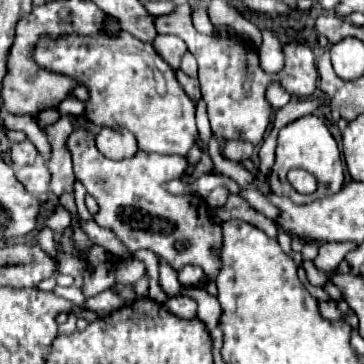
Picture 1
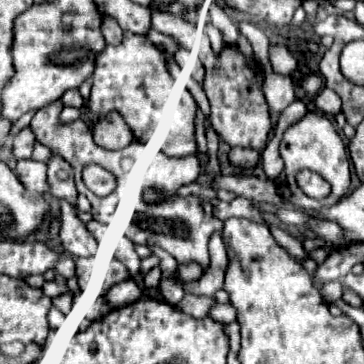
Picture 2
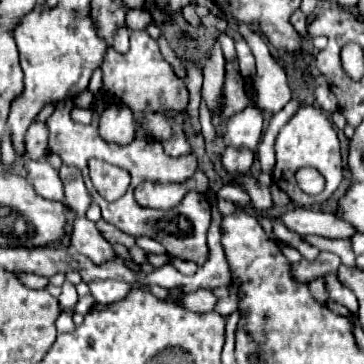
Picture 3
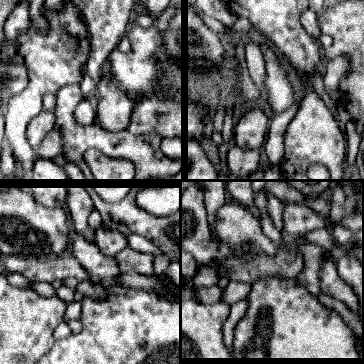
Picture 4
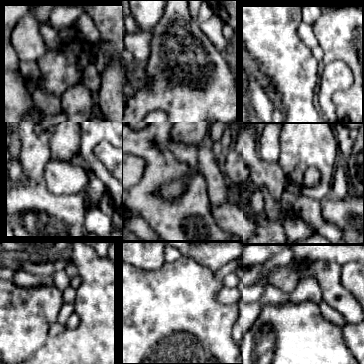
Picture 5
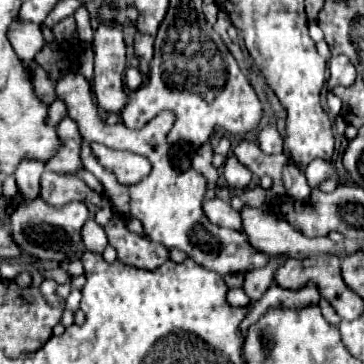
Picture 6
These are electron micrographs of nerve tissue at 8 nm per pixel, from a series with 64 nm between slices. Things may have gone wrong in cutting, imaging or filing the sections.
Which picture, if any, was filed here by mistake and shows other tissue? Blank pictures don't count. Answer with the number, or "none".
none

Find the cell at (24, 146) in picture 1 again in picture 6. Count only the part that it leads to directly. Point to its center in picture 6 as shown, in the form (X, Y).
(58, 111)

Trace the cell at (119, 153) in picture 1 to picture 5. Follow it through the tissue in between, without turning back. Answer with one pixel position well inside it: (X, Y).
(116, 101)

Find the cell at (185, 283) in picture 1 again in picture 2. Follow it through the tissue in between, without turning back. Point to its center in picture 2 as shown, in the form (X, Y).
(191, 272)

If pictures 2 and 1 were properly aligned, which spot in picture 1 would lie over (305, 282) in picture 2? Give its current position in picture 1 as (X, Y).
(296, 278)

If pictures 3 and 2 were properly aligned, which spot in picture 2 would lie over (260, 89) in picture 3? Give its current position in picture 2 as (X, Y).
(264, 91)

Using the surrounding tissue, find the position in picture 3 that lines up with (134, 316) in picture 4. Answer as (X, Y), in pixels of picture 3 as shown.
(138, 311)

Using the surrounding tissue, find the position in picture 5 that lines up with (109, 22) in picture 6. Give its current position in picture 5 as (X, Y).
(114, 27)

